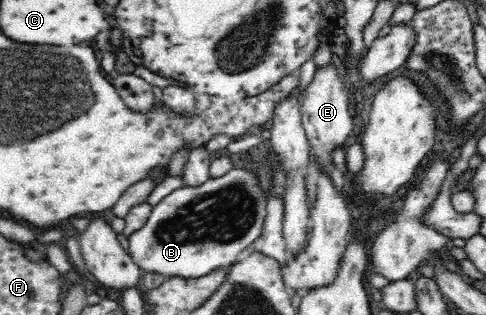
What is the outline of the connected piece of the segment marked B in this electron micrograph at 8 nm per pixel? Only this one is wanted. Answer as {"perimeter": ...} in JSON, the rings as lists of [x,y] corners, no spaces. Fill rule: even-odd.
{"perimeter":[[[232,169],[221,178],[208,179],[200,186],[184,186],[174,190],[153,206],[141,228],[128,235],[128,255],[131,260],[141,269],[144,277],[156,273],[165,279],[174,276],[198,279],[221,267],[234,265],[262,232],[269,192],[265,184],[260,185],[260,179],[256,172]]]}

